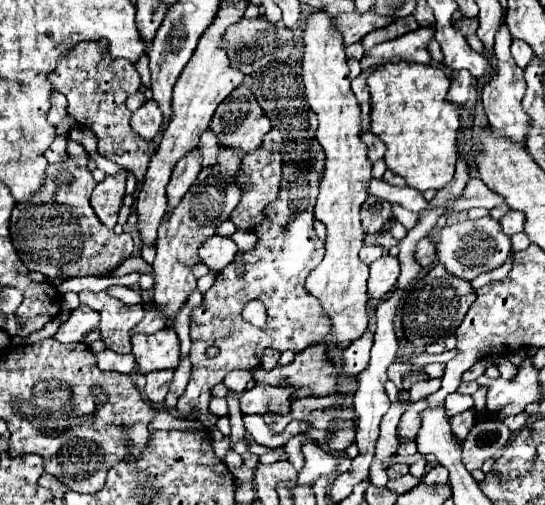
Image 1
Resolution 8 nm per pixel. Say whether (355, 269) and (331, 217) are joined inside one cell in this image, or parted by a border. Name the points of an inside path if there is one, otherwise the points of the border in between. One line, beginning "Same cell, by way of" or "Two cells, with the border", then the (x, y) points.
Same cell, by way of (341, 243)

